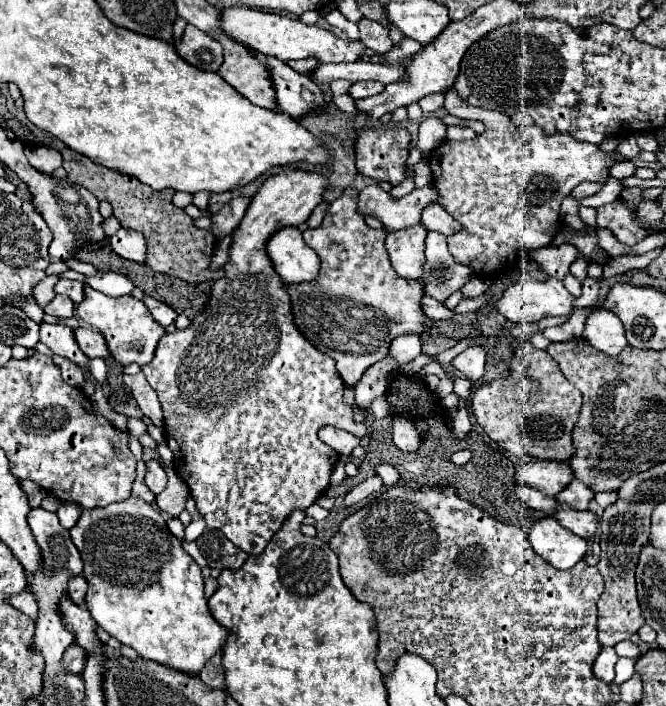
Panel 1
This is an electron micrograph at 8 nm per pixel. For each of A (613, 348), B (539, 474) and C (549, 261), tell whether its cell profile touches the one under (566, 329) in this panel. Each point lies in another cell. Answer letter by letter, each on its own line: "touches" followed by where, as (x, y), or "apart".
A: touches (584, 321)
B: apart
C: apart

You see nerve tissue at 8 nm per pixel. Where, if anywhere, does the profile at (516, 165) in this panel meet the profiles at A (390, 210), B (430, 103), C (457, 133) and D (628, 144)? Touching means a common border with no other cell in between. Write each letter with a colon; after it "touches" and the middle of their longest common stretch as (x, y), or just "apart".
A: touches (437, 190)
B: touches (443, 100)
C: touches (463, 140)
D: touches (621, 155)

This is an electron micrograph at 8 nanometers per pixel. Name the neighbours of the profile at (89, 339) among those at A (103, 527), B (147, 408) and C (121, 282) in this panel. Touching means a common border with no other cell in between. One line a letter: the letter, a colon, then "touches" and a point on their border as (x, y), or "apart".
A: apart
B: apart
C: apart

